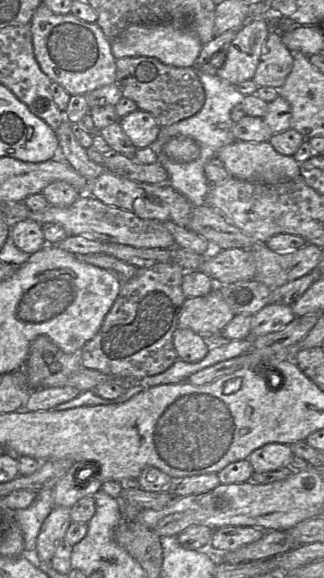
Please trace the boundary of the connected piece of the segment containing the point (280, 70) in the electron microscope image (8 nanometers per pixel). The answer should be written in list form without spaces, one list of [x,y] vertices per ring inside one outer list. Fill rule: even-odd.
[[[270,32],[252,80],[258,87],[274,87],[279,90],[291,73],[293,62],[293,55],[283,44],[281,33]]]

